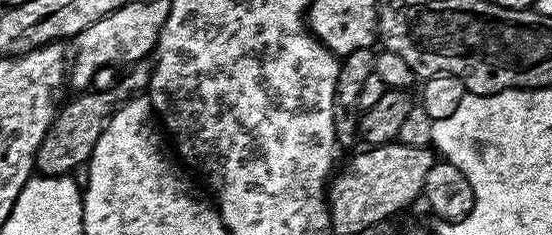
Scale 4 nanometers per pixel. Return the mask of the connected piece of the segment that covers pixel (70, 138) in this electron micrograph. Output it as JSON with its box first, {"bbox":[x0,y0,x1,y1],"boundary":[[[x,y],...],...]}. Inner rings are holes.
{"bbox":[35,61,152,175],"boundary":[[[147,61],[130,64],[123,83],[111,87],[108,91],[95,92],[88,89],[76,94],[67,104],[60,106],[55,113],[55,120],[45,133],[41,145],[35,154],[35,171],[40,175],[71,175],[82,168],[90,160],[93,149],[97,145],[97,137],[101,137],[103,126],[109,122],[111,115],[121,103],[126,103],[132,95],[148,90],[151,82],[152,64]]]}

